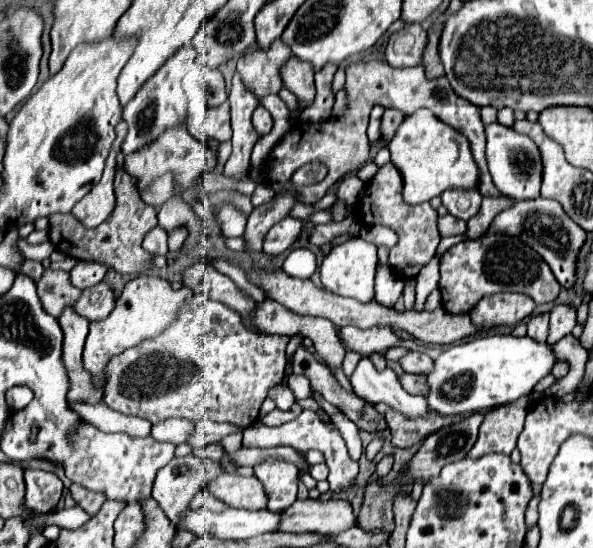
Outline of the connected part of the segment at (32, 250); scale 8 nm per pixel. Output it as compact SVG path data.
M19 238L17 247L26 259L43 261L50 257L55 250L54 245L50 242L44 242L40 245L30 245L26 239Z

